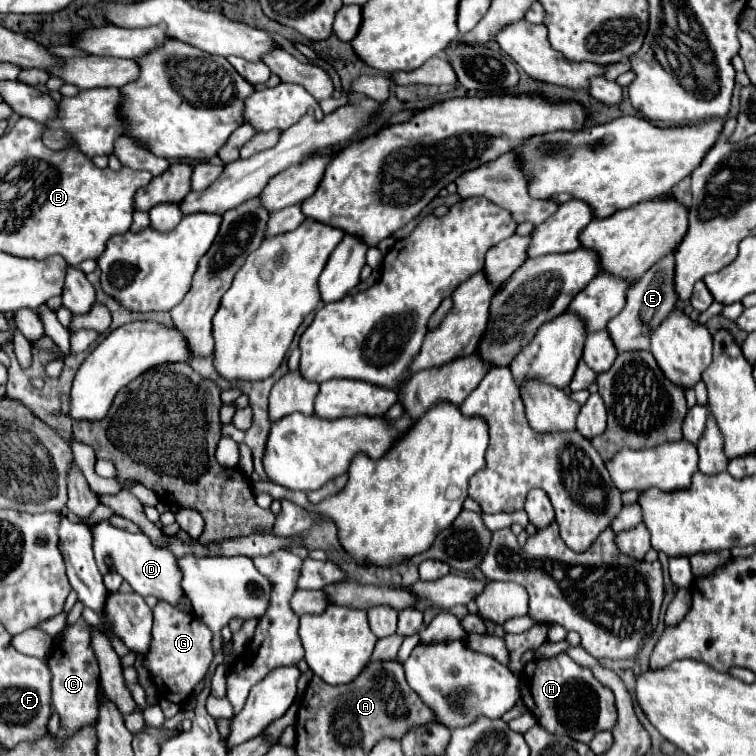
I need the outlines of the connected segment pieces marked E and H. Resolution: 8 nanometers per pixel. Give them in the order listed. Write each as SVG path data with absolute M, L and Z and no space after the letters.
M674 253L664 257L660 263L650 267L630 289L626 295L626 307L608 321L606 331L618 353L624 351L648 351L650 349L650 333L672 313L678 297L674 291Z
M568 655L554 659L534 659L520 673L522 701L536 717L538 725L556 735L568 735L580 743L590 743L598 731L606 731L616 723L616 705L610 687L602 685L592 671L574 663Z

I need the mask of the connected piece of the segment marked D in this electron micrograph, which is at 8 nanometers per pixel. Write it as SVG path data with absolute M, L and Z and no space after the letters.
M98 521L92 527L92 549L100 573L120 573L138 595L154 595L156 599L164 599L174 607L178 607L178 601L184 597L180 587L182 573L176 565L176 557L168 549L154 547L146 535L134 535L114 527L110 521Z

